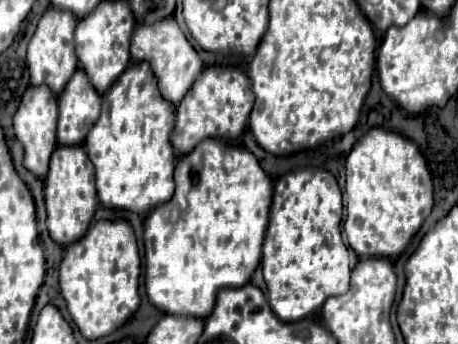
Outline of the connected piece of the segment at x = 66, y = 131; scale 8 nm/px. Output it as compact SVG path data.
M78 69L58 97L58 145L84 145L88 131L98 121L100 103L102 97Z

